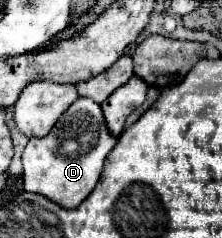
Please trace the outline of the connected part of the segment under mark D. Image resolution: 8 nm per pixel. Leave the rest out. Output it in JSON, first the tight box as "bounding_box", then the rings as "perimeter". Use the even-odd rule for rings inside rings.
{"bounding_box":[23,97,117,209],"perimeter":[[[79,97],[63,115],[61,121],[57,121],[57,125],[51,129],[51,133],[47,133],[43,139],[29,139],[27,147],[23,149],[23,183],[25,183],[25,191],[31,193],[39,193],[49,197],[51,201],[73,209],[77,207],[95,187],[95,183],[99,181],[99,175],[103,171],[103,161],[107,157],[107,153],[115,147],[117,137],[113,137],[105,125],[105,115],[101,113],[101,105],[95,101],[89,101],[87,97]]]}

